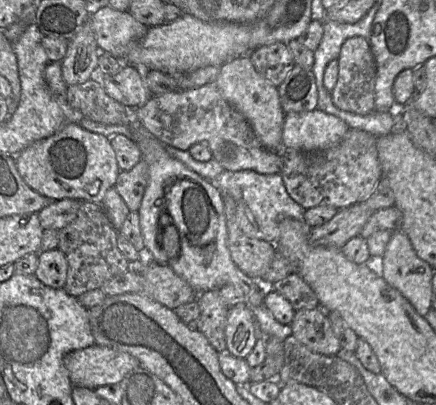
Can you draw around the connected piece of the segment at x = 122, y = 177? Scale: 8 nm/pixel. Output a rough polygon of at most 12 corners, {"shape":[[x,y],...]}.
{"shape":[[143,159],[120,170],[114,188],[131,212],[139,209],[147,182]]}

